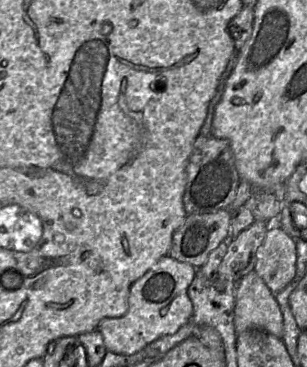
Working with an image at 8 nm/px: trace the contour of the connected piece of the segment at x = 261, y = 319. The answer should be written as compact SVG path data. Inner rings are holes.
M254 270L237 284L234 329L236 334L261 330L282 340L283 316L275 295Z

